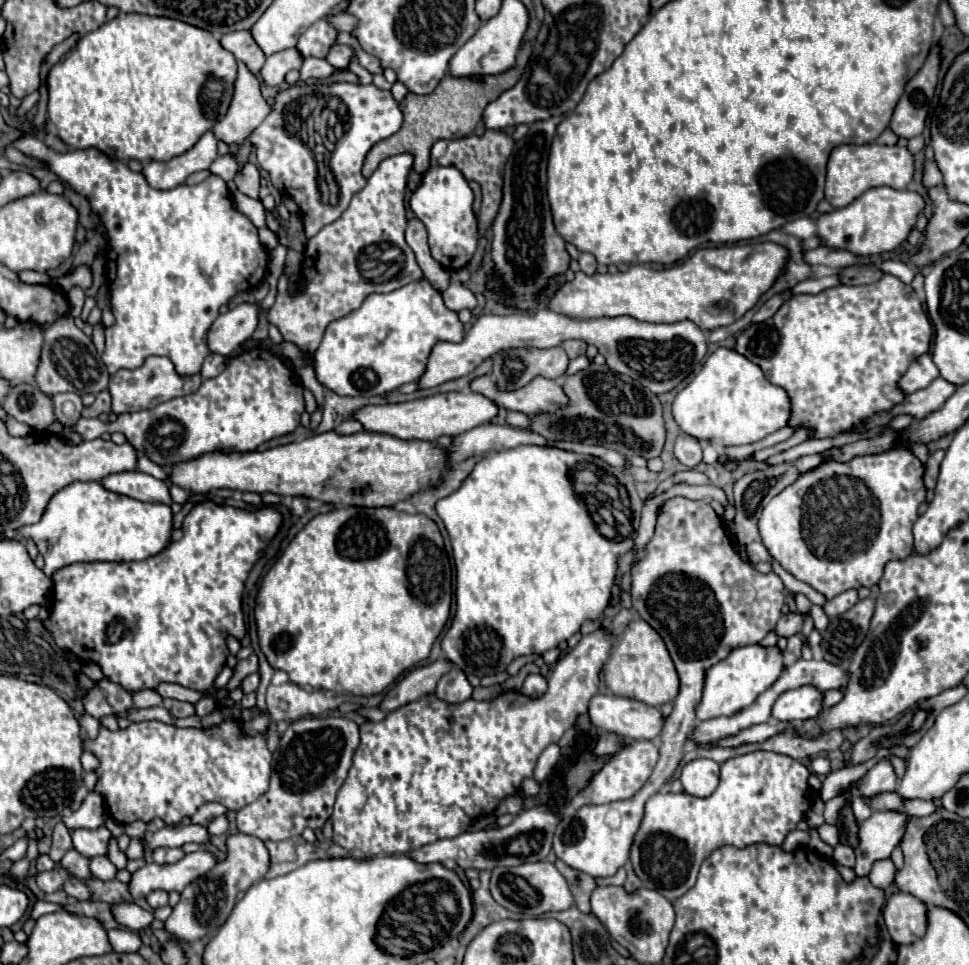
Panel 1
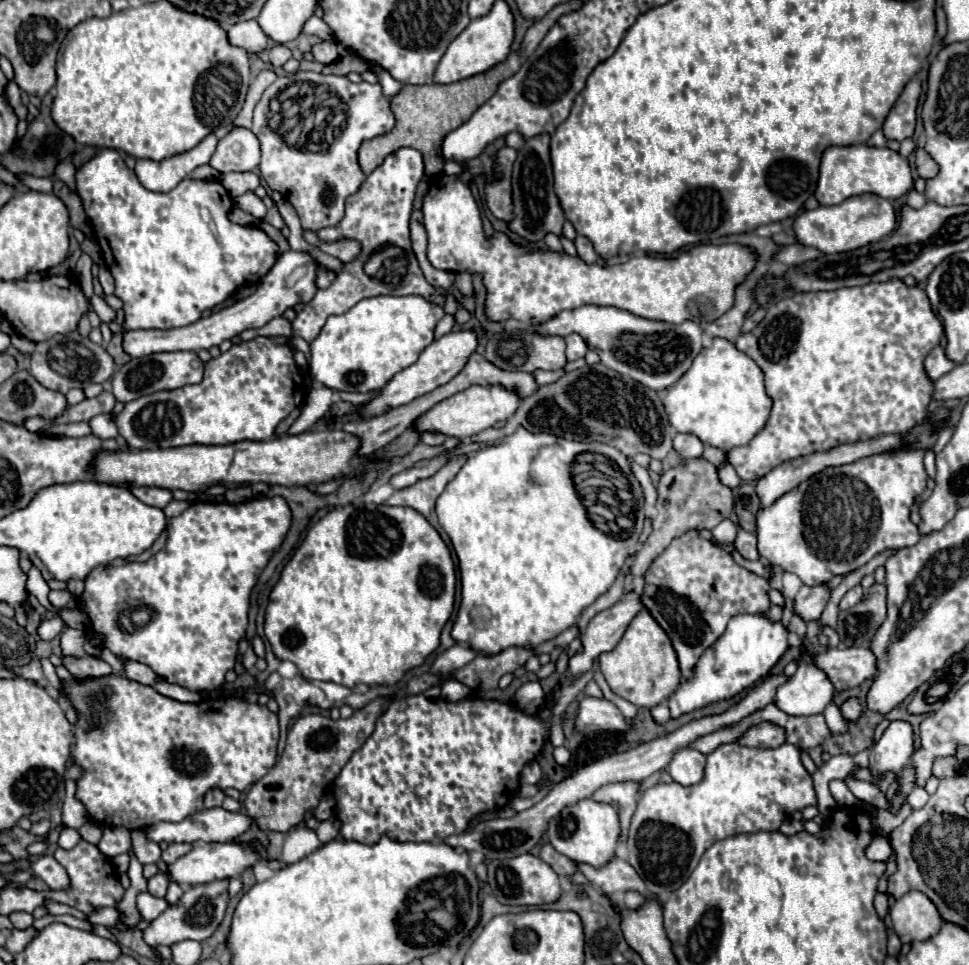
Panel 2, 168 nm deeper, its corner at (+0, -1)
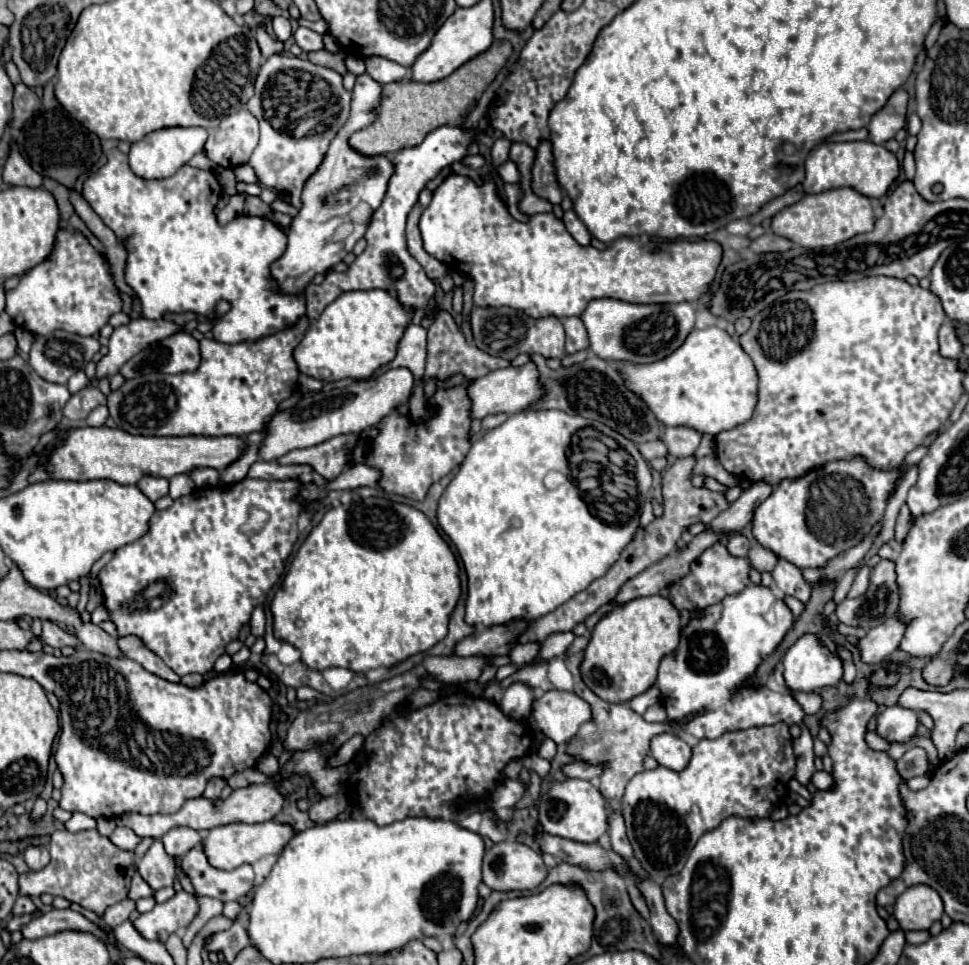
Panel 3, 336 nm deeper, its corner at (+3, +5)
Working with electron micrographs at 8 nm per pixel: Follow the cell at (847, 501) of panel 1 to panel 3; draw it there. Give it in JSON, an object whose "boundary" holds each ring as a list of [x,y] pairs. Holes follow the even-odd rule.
{"boundary":[[[853,458],[829,462],[795,480],[783,480],[773,488],[769,498],[761,502],[759,508],[755,510],[753,536],[763,548],[773,550],[779,558],[785,558],[799,568],[825,566],[825,562],[829,562],[837,554],[859,544],[865,538],[865,534],[873,528],[873,524],[881,520],[887,500],[895,492],[897,476],[899,476],[897,470],[891,472],[875,470],[863,458]]]}

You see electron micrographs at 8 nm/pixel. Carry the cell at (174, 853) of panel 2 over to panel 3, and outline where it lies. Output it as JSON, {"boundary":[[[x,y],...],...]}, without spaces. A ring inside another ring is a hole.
{"boundary":[[[173,828],[169,830],[163,838],[163,844],[165,844],[165,850],[169,856],[183,856],[187,850],[191,850],[193,846],[197,846],[201,842],[201,836],[197,830],[193,828]]]}

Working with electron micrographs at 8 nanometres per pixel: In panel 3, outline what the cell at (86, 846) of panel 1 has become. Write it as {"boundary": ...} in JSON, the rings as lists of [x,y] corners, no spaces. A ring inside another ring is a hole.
{"boundary":[[[117,826],[109,838],[121,850],[135,850],[135,846],[141,842],[141,838],[137,838],[137,834],[133,834],[133,830],[121,828],[121,826]]]}

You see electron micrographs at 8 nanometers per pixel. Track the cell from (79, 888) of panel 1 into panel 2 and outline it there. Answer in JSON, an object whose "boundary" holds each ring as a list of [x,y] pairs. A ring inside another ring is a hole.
{"boundary":[[[44,854],[38,858],[36,864],[32,864],[32,870],[38,878],[42,878],[52,890],[68,890],[68,874],[64,872],[64,868],[54,860],[54,856]]]}

